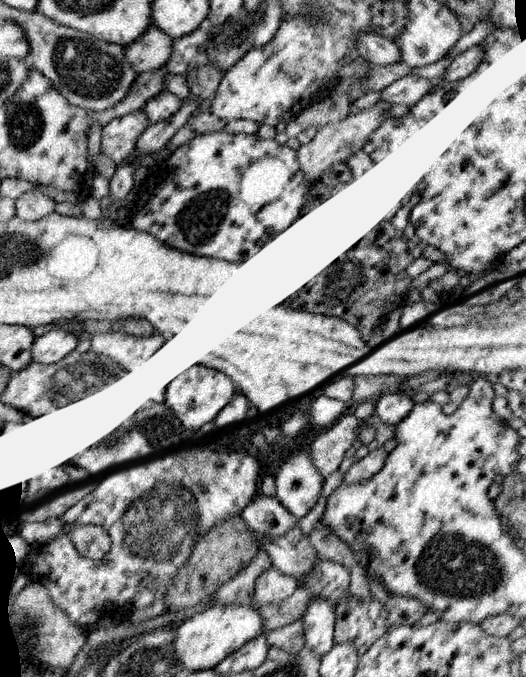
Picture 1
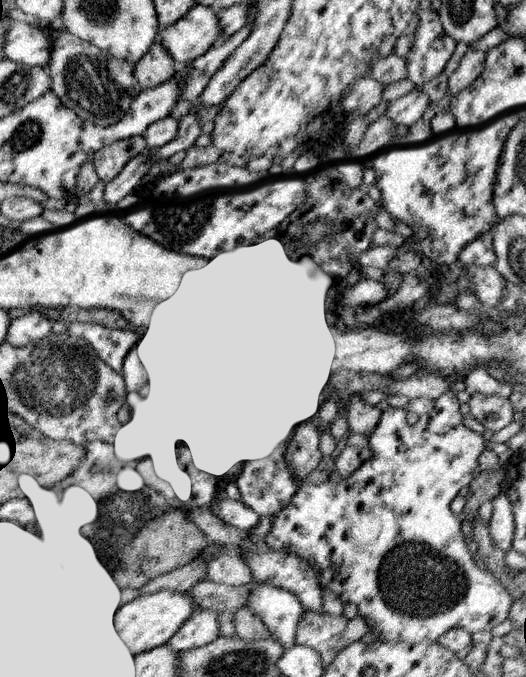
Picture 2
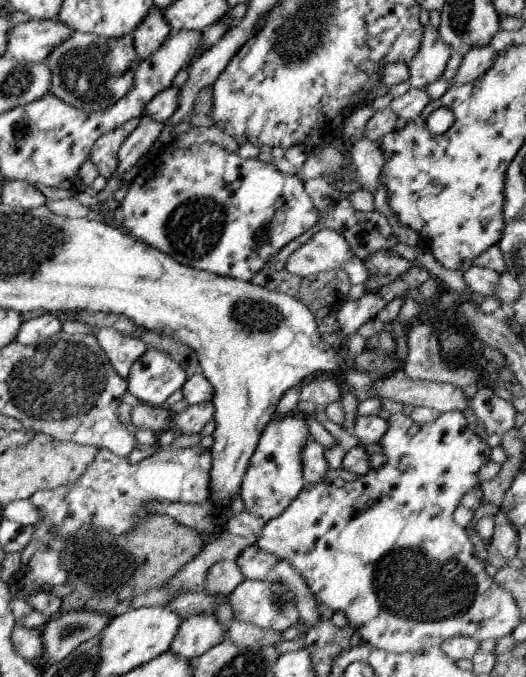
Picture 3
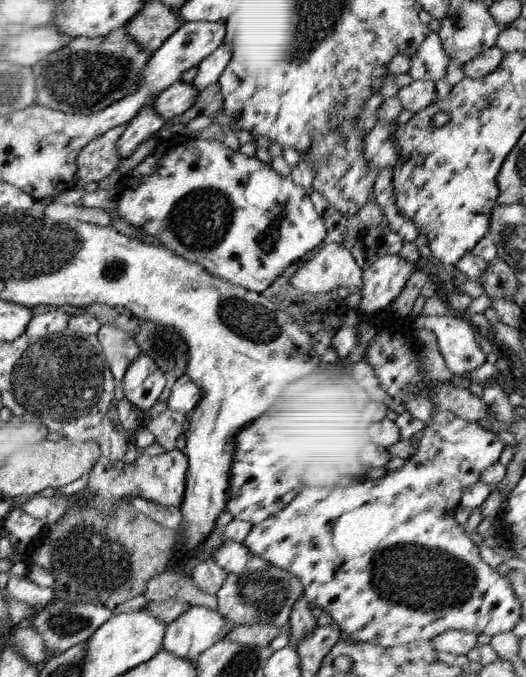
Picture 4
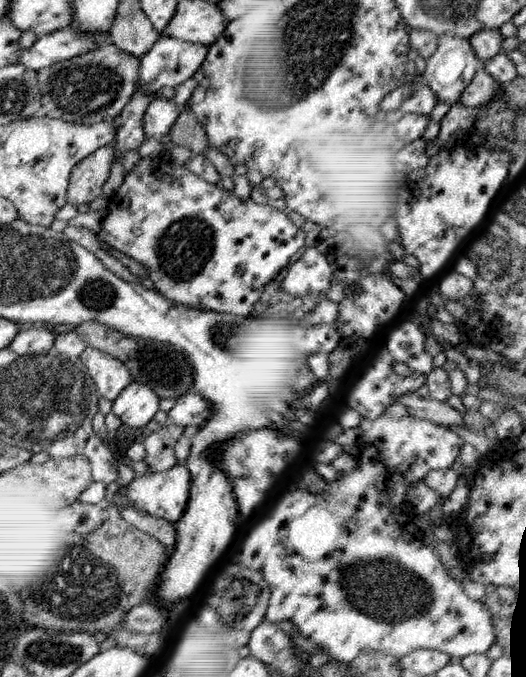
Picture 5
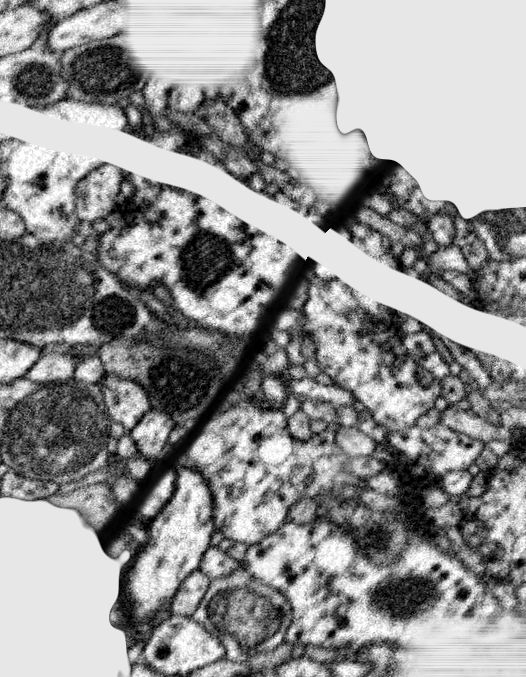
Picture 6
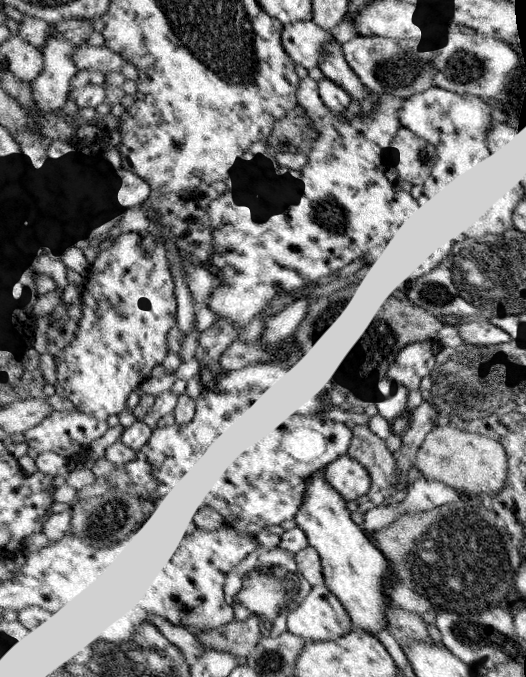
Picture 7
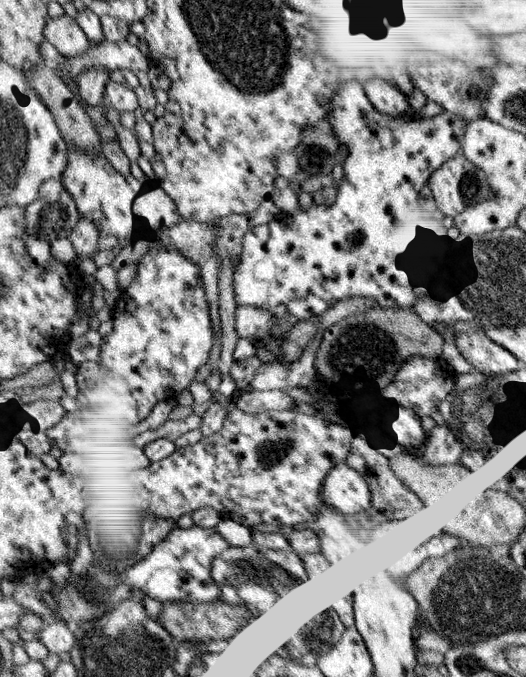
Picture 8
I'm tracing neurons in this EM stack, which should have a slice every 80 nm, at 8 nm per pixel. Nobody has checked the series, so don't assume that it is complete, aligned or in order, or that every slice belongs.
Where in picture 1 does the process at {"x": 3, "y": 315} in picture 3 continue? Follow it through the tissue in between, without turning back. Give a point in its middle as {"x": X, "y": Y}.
{"x": 7, "y": 345}

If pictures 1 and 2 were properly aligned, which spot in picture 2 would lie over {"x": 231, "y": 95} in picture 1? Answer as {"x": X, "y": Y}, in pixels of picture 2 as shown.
{"x": 227, "y": 124}

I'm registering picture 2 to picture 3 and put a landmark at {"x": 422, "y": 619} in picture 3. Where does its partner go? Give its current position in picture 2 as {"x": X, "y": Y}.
{"x": 421, "y": 615}

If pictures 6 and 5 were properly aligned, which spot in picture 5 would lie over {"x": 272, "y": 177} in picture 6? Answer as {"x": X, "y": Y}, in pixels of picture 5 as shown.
{"x": 243, "y": 189}

